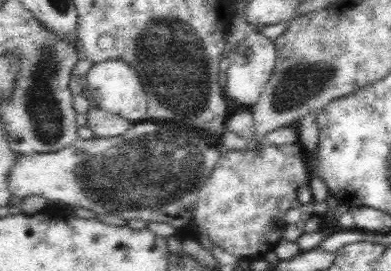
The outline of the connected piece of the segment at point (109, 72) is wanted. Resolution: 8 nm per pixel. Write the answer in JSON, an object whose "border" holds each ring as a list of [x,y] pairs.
{"border":[[[102,60],[93,63],[86,74],[87,88],[102,110],[117,114],[126,120],[137,122],[147,120],[147,94],[144,92],[137,72],[123,60]]]}

